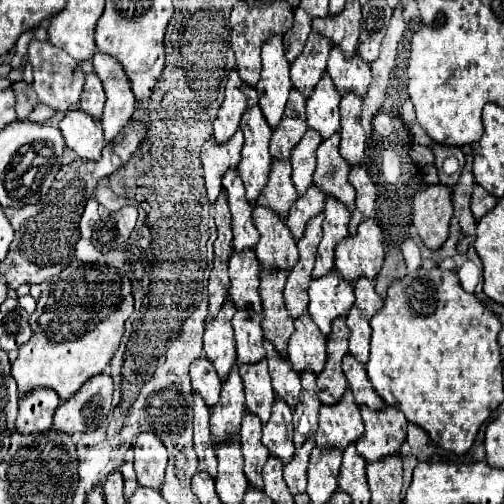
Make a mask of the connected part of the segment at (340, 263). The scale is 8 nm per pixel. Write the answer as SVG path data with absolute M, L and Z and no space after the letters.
M375 218L365 220L355 236L347 236L335 248L335 270L347 282L355 282L361 276L375 280L383 266L383 234Z

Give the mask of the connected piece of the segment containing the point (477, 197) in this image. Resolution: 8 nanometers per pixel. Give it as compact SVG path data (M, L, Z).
M477 184L475 190L473 190L473 194L471 194L471 212L473 212L473 216L475 216L477 220L483 218L495 204L497 204L497 198L491 196L485 188L481 188L481 186Z

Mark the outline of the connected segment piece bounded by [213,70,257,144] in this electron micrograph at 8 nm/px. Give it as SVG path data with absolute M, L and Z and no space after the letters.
M233 70L229 74L229 82L225 86L225 100L217 112L217 118L213 122L215 126L215 140L217 144L225 144L225 140L229 140L237 130L239 130L239 122L245 110L253 108L257 104L257 92L251 86L245 86L237 74L237 70Z

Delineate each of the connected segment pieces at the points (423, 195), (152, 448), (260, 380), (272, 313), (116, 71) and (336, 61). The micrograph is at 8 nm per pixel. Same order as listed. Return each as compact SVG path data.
M443 184L427 186L415 194L415 228L427 248L441 248L449 234L451 216L451 190Z
M151 432L139 434L133 446L135 450L135 472L141 486L159 490L163 486L165 466L167 466L167 448Z
M267 360L239 366L239 374L245 386L247 412L255 414L261 420L261 424L267 424L271 416L271 406L275 402L275 392L273 392L269 372L267 372Z
M263 272L259 296L263 302L263 338L275 344L281 358L287 356L287 342L293 334L293 320L287 314L283 302L283 288L287 282L287 272Z
M95 52L93 66L107 94L107 104L101 122L105 140L111 142L121 132L121 128L131 120L137 102L133 100L129 78L125 76L125 70L121 68L121 64L117 64L117 60L113 60L111 56L103 56L103 52Z
M331 48L327 74L331 76L339 94L353 92L363 98L371 84L371 70L359 58L359 54L353 54L353 58L347 60L339 48Z

